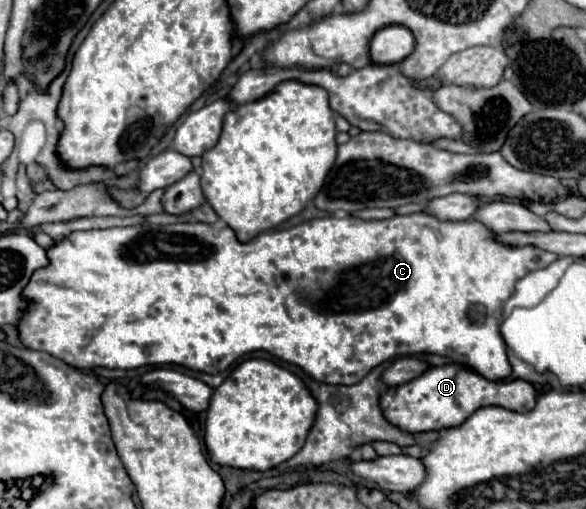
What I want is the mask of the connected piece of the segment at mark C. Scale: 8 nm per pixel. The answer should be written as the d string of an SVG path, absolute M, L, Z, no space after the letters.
M411 214L411 216L393 216L389 220L359 220L353 216L345 218L315 218L303 224L297 224L289 230L263 232L255 240L239 242L231 228L215 230L203 222L181 222L169 226L129 226L129 228L109 228L109 230L89 230L89 232L73 232L65 240L57 242L47 250L49 266L37 270L23 290L23 296L29 300L27 312L19 322L19 338L31 350L47 352L73 368L87 370L93 366L103 366L108 369L129 370L139 366L161 366L161 364L177 364L195 372L219 374L227 370L237 358L243 354L263 350L273 354L275 358L299 366L309 378L325 382L325 384L357 384L363 376L367 376L375 366L395 356L405 354L439 354L447 356L457 364L469 366L487 380L505 380L511 374L511 366L507 362L505 342L499 332L499 324L503 318L503 304L515 292L515 284L525 278L529 272L547 268L557 260L555 254L545 252L535 246L503 246L495 242L495 234L479 224L479 222L441 222L429 214Z

